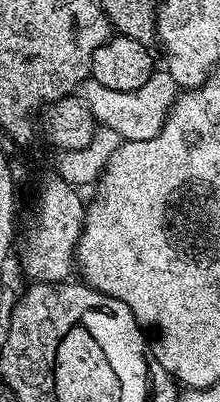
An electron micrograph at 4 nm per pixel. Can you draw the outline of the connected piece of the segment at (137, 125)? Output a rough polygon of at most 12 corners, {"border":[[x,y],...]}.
{"border":[[166,71],[135,91],[88,78],[79,97],[123,141],[153,139],[177,96]]}

